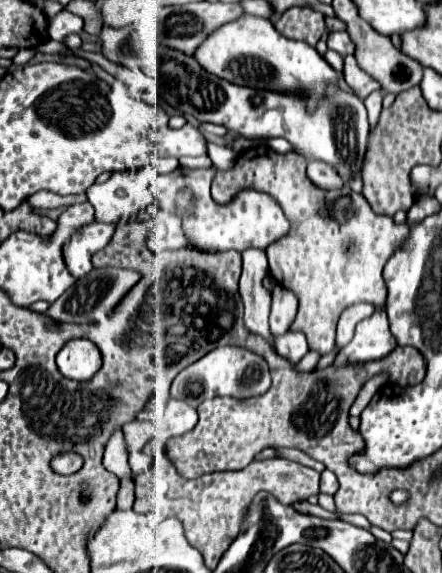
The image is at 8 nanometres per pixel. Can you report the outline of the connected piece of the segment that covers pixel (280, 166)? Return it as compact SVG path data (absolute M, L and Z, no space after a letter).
M263 145L253 147L239 153L231 169L215 169L211 193L227 193L229 201L237 191L253 187L269 193L283 207L291 229L265 249L269 275L299 297L299 311L291 331L305 333L309 347L325 355L335 345L335 325L343 309L357 303L371 303L375 309L383 309L387 299L383 268L409 237L409 225L395 225L391 217L375 215L365 197L349 187L335 191L319 189L305 175L305 165L307 159L299 153L279 155Z

